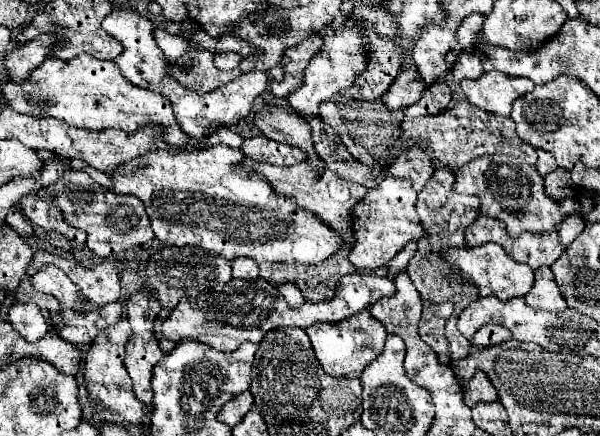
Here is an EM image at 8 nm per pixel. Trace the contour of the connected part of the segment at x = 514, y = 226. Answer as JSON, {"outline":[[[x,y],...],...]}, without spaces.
{"outline":[[[482,155],[482,157],[476,157],[474,161],[462,165],[458,171],[456,171],[456,181],[454,181],[454,187],[452,187],[456,193],[468,193],[468,195],[474,195],[480,199],[480,209],[478,213],[484,215],[484,217],[490,217],[490,219],[498,219],[506,225],[506,231],[512,235],[512,237],[518,237],[522,235],[522,231],[528,231],[528,233],[548,233],[556,227],[562,225],[562,221],[570,215],[570,213],[580,213],[582,211],[582,203],[580,201],[574,201],[574,199],[566,199],[564,203],[554,203],[548,195],[544,195],[544,185],[542,185],[542,175],[536,171],[534,165],[528,165],[528,163],[522,163],[520,159],[512,157],[512,155]]]}

